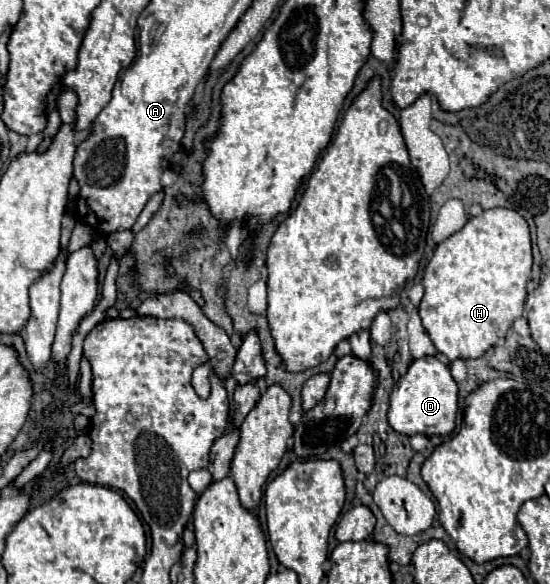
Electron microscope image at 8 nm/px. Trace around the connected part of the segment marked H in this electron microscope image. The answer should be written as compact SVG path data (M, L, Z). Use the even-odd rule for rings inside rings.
M489 209L477 217L471 217L461 231L439 243L433 259L425 267L423 289L425 295L419 305L419 317L423 327L449 361L455 359L479 359L489 347L493 347L515 319L523 315L527 297L527 283L531 279L531 235L527 221L515 209Z

